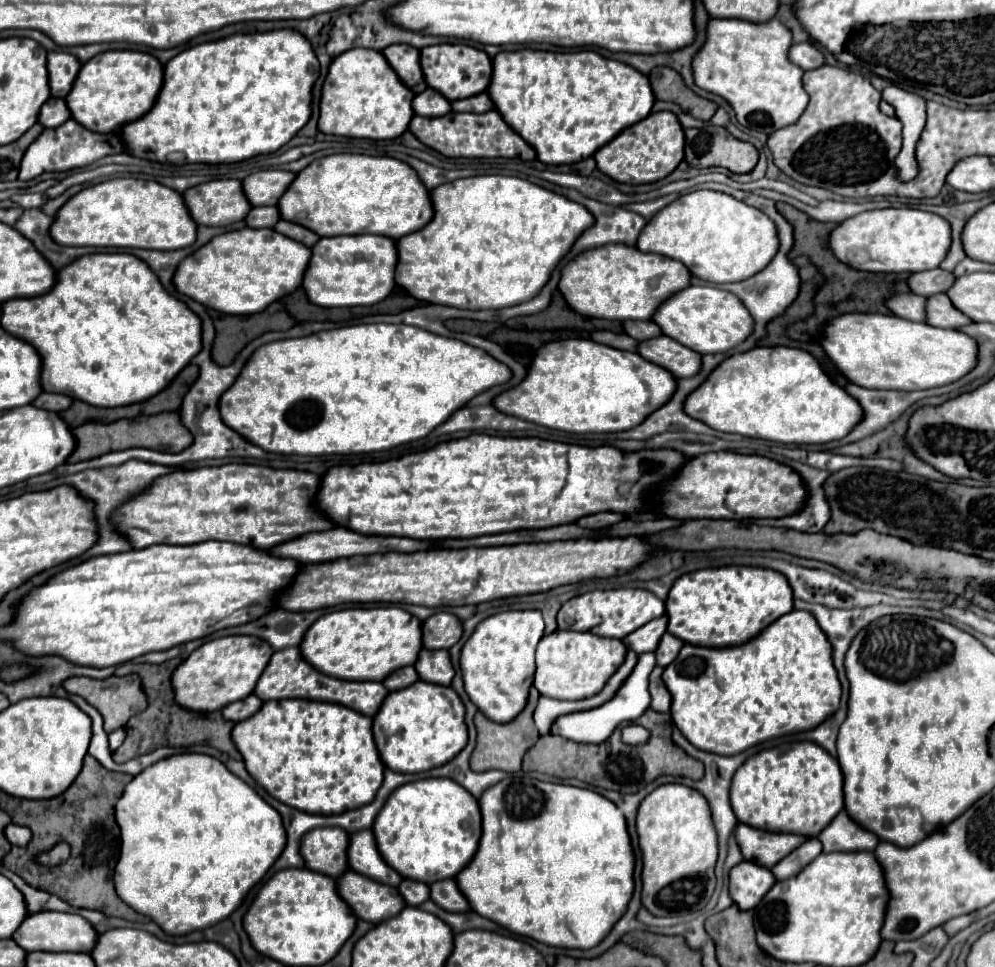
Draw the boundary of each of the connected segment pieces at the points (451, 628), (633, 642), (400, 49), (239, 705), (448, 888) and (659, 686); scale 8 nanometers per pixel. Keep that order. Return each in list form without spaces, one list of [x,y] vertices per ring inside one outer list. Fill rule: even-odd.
[[[439,612],[429,616],[423,624],[423,648],[439,650],[439,648],[451,648],[463,634],[461,620],[449,612]]]
[[[667,616],[655,618],[655,622],[647,622],[647,626],[641,626],[639,630],[635,630],[635,634],[623,638],[623,642],[629,650],[637,654],[653,652],[665,632],[667,632]]]
[[[393,44],[393,46],[387,46],[387,50],[383,50],[383,56],[387,58],[391,68],[397,72],[401,82],[407,84],[407,88],[411,92],[419,94],[427,88],[421,66],[419,66],[419,50],[417,48],[407,46],[407,44]]]
[[[249,694],[247,698],[243,698],[243,700],[239,700],[239,702],[233,702],[233,704],[225,706],[225,708],[221,710],[221,714],[223,714],[225,720],[241,722],[241,720],[249,718],[251,714],[255,714],[255,712],[261,708],[261,704],[263,704],[263,702],[257,700],[255,694]]]
[[[453,878],[431,884],[431,900],[447,912],[469,912],[471,910],[467,898],[461,894]]]
[[[655,666],[651,676],[649,676],[649,694],[651,694],[651,708],[655,712],[669,712],[671,708],[671,696],[661,680],[661,674],[663,674],[663,668],[661,666]]]

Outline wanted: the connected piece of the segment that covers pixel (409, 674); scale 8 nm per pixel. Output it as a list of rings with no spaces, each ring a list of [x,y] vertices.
[[[403,666],[403,668],[395,670],[395,672],[391,672],[391,674],[383,680],[383,684],[385,684],[385,686],[387,686],[387,690],[391,692],[391,690],[407,688],[407,686],[411,686],[411,684],[413,684],[413,682],[417,682],[417,680],[419,680],[417,670],[415,670],[413,666]]]

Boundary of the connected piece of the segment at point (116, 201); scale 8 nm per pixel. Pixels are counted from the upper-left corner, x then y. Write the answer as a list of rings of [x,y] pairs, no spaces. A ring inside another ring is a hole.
[[[115,178],[75,194],[57,212],[51,236],[55,242],[63,242],[63,246],[179,250],[197,240],[197,224],[189,216],[179,192],[153,180]]]

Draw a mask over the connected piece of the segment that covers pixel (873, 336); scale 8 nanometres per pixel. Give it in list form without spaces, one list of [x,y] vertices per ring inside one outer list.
[[[893,314],[837,316],[825,328],[821,346],[853,384],[879,390],[939,388],[963,378],[979,362],[979,346],[965,332],[915,324]]]

